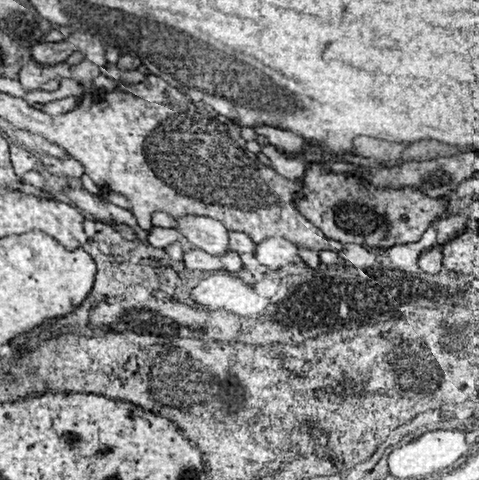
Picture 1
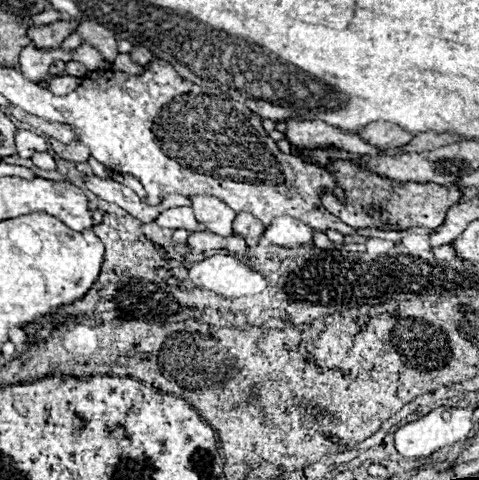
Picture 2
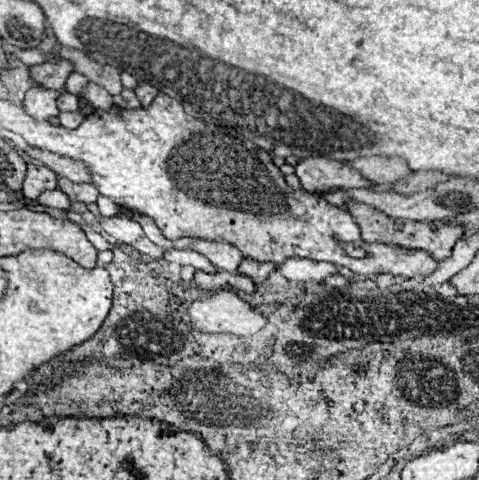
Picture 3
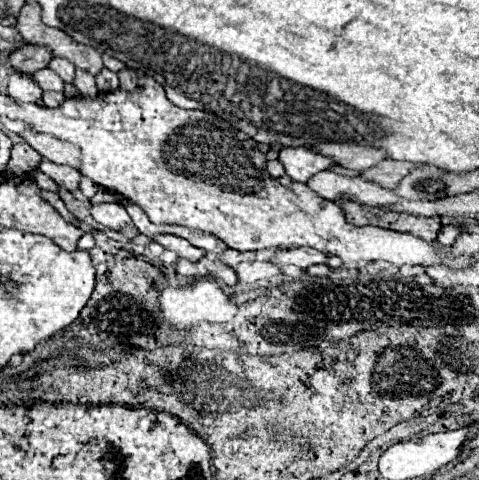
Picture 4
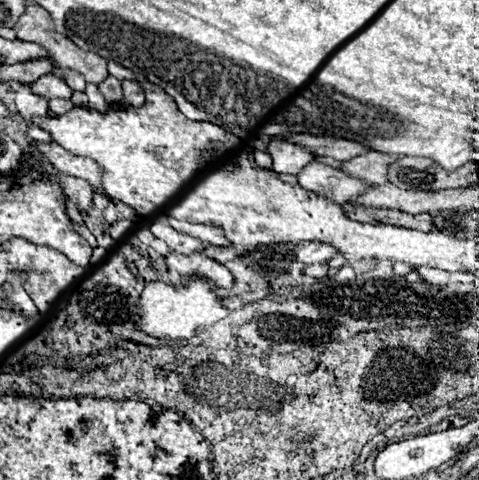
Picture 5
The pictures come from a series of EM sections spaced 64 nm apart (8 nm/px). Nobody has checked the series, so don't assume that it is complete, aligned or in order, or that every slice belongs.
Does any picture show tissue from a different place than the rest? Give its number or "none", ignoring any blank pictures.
none

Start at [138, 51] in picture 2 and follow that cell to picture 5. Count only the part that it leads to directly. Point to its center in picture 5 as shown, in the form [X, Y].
[133, 96]

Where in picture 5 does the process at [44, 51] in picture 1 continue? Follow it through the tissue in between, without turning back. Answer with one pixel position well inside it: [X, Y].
[27, 73]

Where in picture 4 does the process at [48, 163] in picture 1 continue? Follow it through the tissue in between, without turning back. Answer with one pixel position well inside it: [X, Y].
[68, 178]

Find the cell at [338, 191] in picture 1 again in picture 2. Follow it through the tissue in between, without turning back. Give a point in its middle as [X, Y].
[372, 202]

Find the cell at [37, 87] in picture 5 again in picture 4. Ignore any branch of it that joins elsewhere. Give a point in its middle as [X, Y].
[49, 81]

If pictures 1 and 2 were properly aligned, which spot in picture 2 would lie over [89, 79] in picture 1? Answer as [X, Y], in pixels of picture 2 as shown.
[92, 57]

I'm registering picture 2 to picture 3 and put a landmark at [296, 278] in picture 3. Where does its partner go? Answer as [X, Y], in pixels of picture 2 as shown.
[289, 244]

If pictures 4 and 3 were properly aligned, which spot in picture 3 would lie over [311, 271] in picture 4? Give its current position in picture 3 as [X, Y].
[330, 287]

